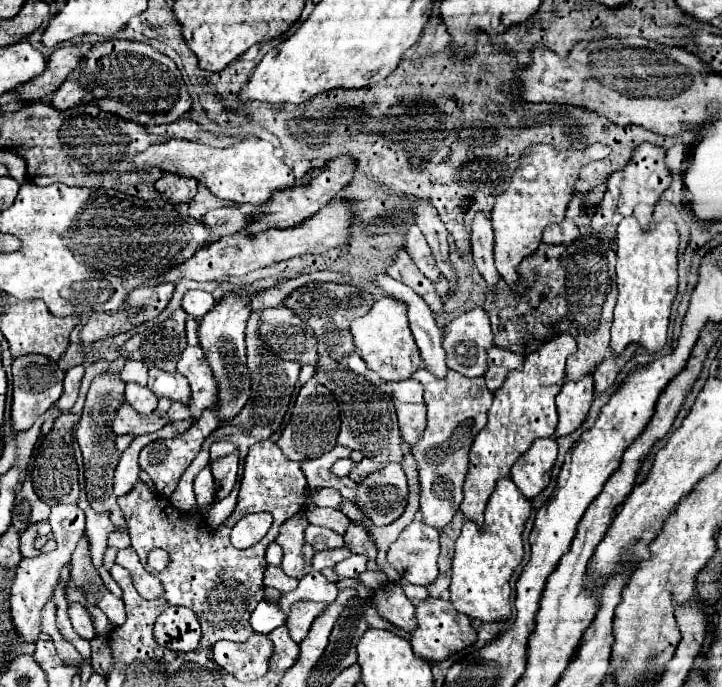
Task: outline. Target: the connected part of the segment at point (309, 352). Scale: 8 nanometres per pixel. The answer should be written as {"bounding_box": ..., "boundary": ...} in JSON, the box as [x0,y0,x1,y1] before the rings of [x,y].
{"bounding_box":[260,307,318,363],"boundary":[[[274,307],[264,309],[260,319],[262,339],[276,355],[296,363],[318,363],[318,341],[314,337],[314,331],[304,325],[300,317],[296,317],[286,307]]]}

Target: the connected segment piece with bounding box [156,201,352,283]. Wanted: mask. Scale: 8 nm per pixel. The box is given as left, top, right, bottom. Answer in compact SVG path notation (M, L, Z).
M332 201L320 213L310 217L298 227L292 229L270 229L266 233L260 233L258 237L248 237L244 231L222 237L216 243L210 243L202 249L198 249L186 263L172 267L168 273L156 279L156 283L166 283L172 281L176 283L178 279L192 279L192 281L218 281L228 275L246 275L250 271L256 271L260 267L274 265L278 261L304 255L304 253L324 253L332 247L344 245L348 237L348 227L352 225L352 213L350 213L350 203L348 201Z

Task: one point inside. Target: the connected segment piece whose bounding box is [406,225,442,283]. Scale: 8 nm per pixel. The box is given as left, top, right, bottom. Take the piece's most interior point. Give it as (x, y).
(416, 245)

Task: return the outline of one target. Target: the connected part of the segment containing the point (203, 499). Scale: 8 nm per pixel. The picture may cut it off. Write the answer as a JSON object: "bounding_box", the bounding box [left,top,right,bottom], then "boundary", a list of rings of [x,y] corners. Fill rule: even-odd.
{"bounding_box":[193,469,216,507],"boundary":[[[202,469],[193,483],[194,495],[196,495],[196,505],[204,507],[210,505],[216,499],[216,487],[214,487],[214,479],[210,469]]]}

